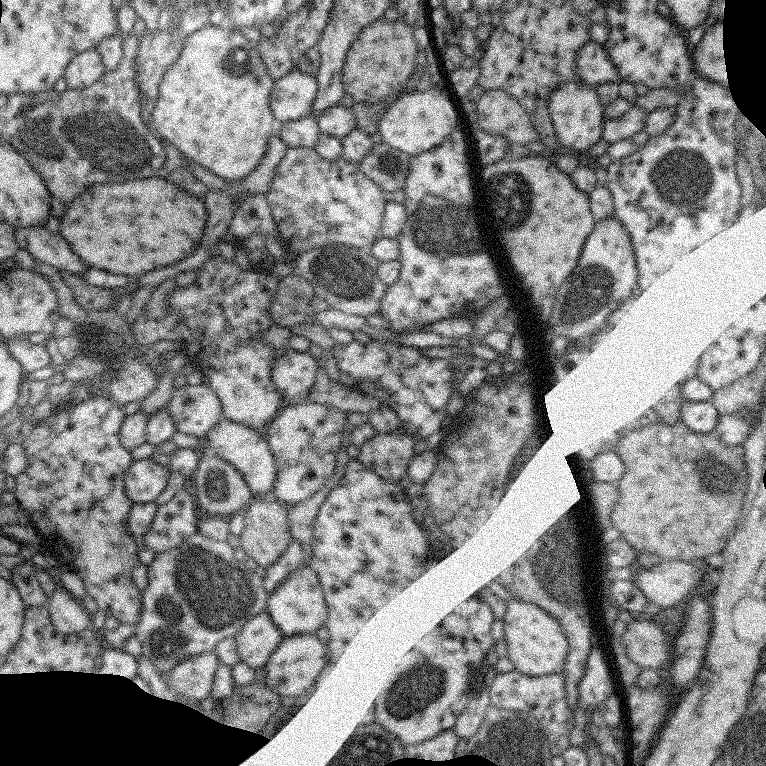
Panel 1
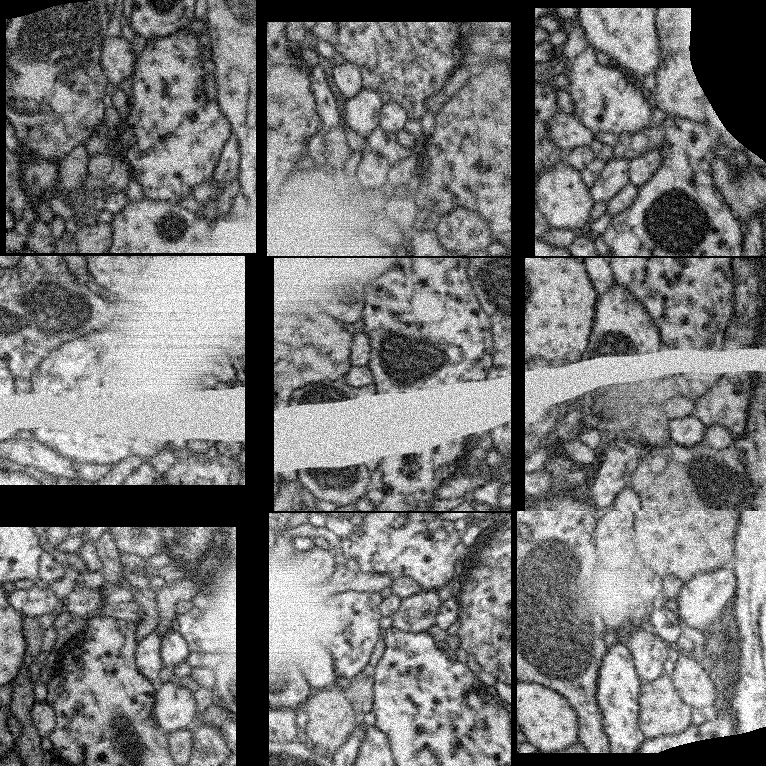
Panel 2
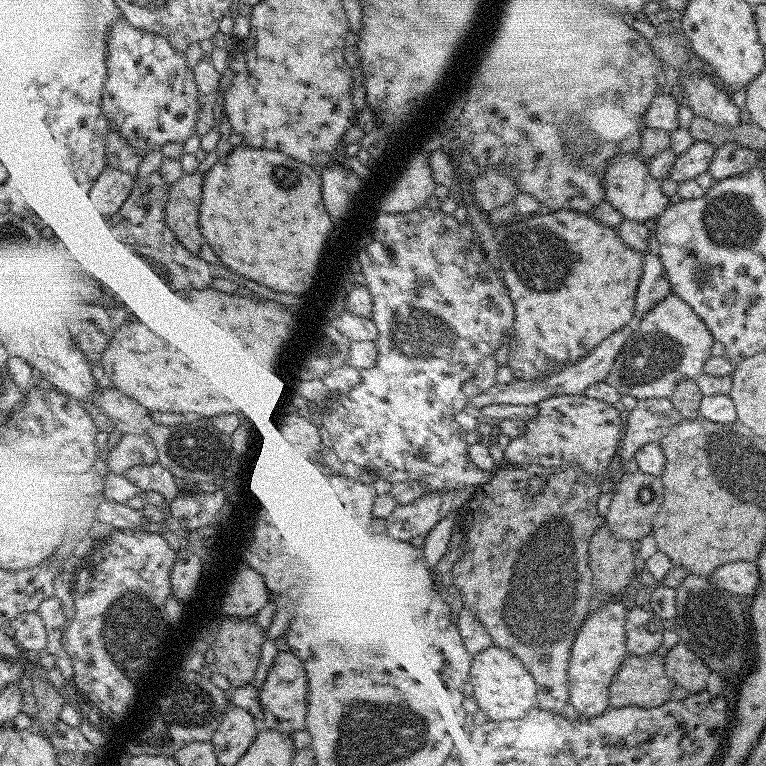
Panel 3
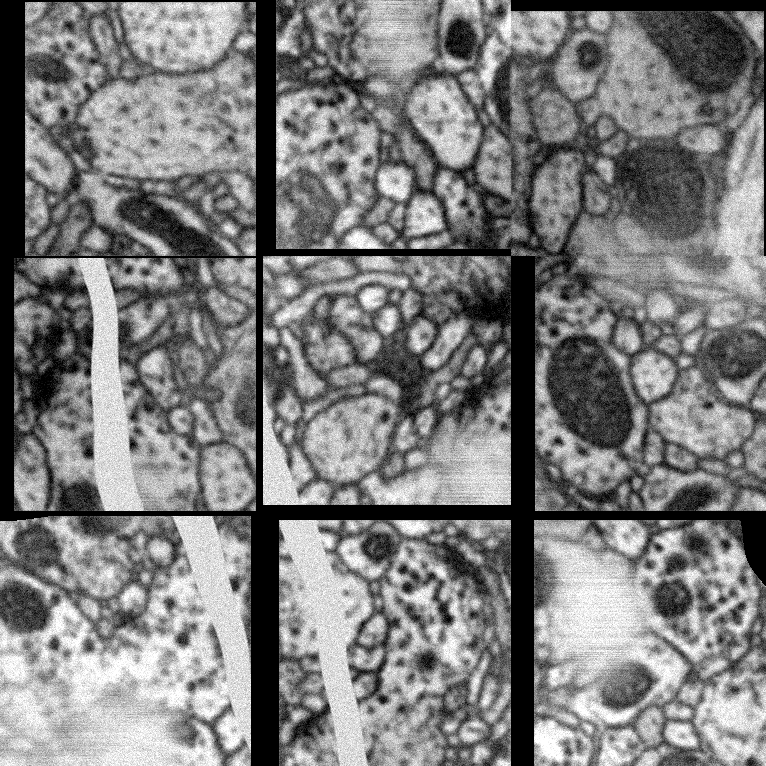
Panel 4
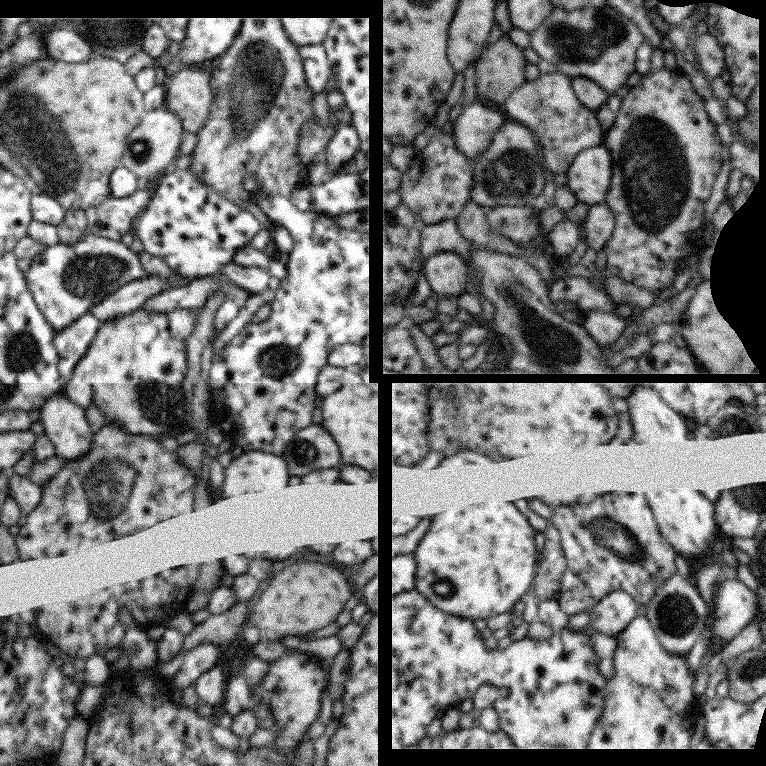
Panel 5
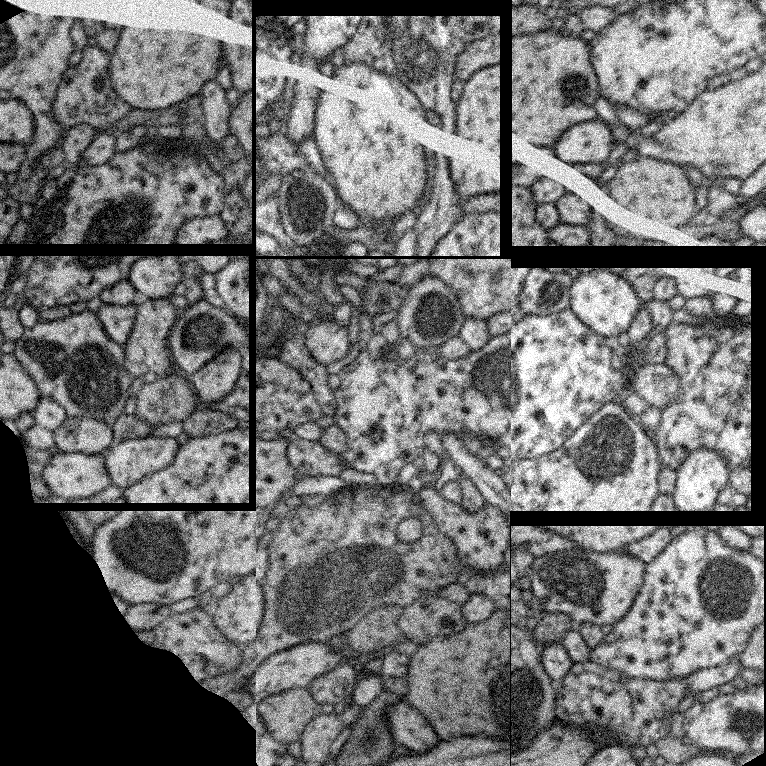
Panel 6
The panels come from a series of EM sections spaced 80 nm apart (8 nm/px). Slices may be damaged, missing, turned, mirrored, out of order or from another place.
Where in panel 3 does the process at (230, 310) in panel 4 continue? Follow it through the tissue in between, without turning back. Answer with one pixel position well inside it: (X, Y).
(440, 302)

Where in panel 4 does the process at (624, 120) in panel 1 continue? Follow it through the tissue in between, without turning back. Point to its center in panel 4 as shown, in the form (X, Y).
(425, 215)

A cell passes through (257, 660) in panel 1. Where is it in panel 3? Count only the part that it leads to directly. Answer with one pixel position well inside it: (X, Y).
(238, 733)

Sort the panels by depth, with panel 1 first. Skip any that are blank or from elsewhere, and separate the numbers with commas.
1, 2, 6, 3, 5, 4

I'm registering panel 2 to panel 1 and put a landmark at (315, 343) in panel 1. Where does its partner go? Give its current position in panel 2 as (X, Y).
(327, 540)

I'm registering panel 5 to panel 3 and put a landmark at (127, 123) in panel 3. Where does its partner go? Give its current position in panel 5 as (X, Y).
(577, 675)

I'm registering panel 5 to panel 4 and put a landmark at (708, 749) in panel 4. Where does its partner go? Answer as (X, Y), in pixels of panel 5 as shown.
(24, 192)

